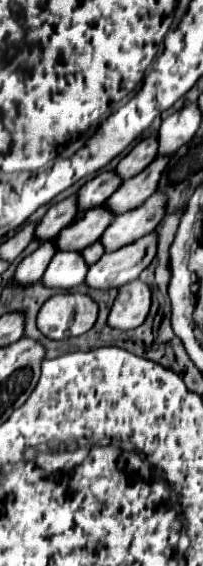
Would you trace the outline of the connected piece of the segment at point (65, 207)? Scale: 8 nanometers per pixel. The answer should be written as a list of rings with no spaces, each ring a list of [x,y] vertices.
[[[77,193],[51,205],[49,211],[45,213],[45,217],[41,219],[41,223],[37,225],[37,231],[35,231],[35,237],[37,239],[53,239],[57,237],[57,231],[61,231],[63,227],[67,227],[75,217],[77,217]]]

